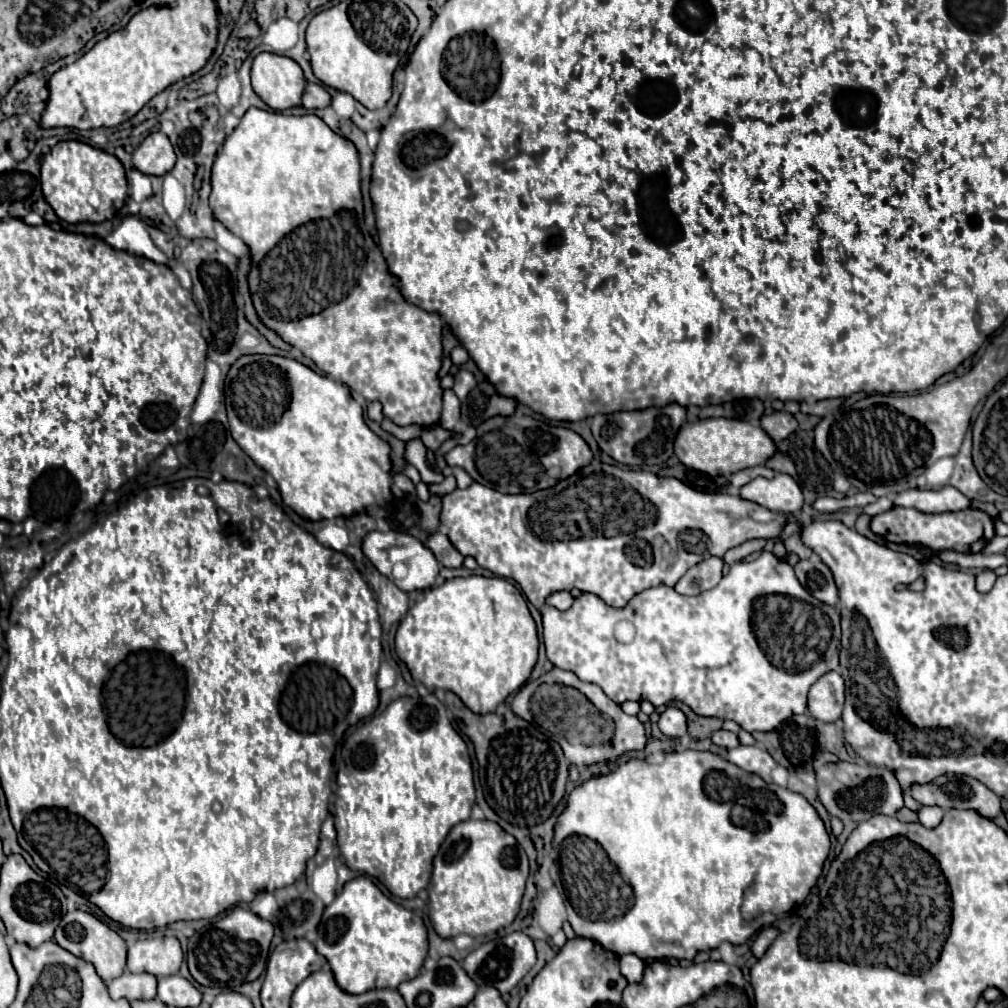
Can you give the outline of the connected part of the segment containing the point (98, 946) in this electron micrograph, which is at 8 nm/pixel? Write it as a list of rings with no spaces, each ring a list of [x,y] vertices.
[[[85,911],[67,913],[55,931],[55,941],[57,941],[57,945],[61,945],[69,953],[73,953],[75,957],[81,957],[81,959],[93,963],[97,975],[105,983],[119,977],[125,969],[125,955],[127,955],[125,941],[115,931],[111,931],[105,923],[95,919],[91,913],[85,913]]]

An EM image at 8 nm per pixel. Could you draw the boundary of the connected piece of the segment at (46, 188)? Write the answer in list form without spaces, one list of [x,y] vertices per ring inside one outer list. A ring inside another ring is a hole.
[[[79,141],[57,143],[41,163],[41,187],[47,203],[67,223],[103,223],[113,219],[127,199],[127,181],[121,161]]]

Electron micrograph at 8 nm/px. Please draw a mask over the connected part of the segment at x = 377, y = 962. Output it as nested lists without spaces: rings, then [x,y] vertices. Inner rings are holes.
[[[361,875],[347,881],[335,901],[325,907],[321,925],[317,929],[315,949],[327,959],[337,985],[345,993],[361,995],[371,989],[397,989],[399,983],[415,979],[419,969],[423,967],[423,961],[427,957],[427,929],[421,917],[391,901],[369,877]]]

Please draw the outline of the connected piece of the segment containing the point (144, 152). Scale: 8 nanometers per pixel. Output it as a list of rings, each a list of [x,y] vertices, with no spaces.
[[[151,133],[135,151],[133,165],[145,175],[165,175],[175,165],[175,153],[163,133]]]

